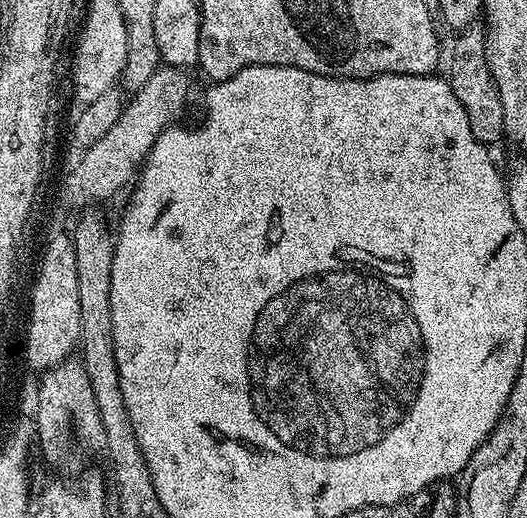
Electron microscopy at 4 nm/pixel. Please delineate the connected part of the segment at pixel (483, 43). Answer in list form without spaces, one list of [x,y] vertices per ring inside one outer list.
[[[474,23],[455,37],[452,44],[452,65],[446,71],[446,79],[454,90],[454,98],[462,102],[466,114],[470,118],[470,130],[478,142],[493,146],[505,139],[506,114],[502,114],[502,98],[498,94],[498,86],[494,82],[494,74],[488,61],[488,42],[486,32],[479,23]]]

